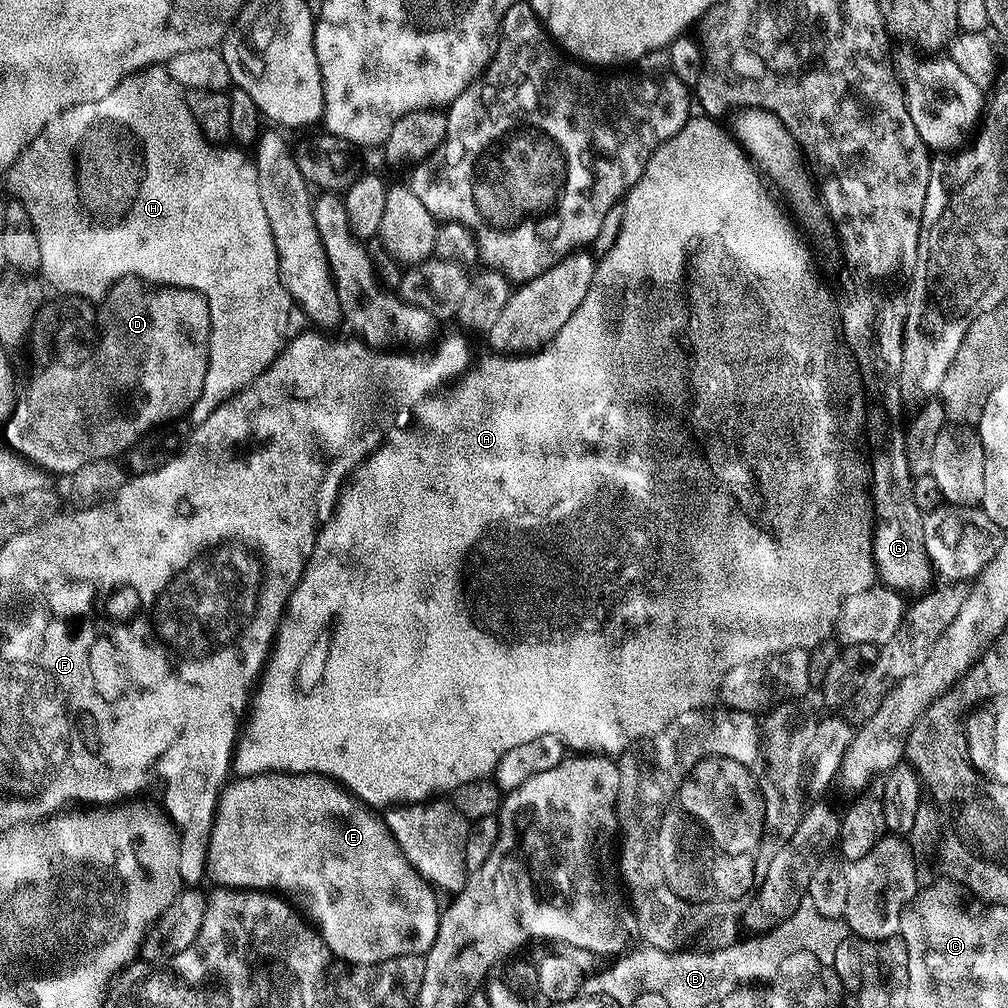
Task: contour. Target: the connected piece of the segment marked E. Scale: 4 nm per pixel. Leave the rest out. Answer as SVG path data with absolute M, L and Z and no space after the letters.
M264 772L260 776L241 776L233 779L221 791L216 802L216 814L212 817L212 833L208 839L208 871L207 875L212 876L212 880L216 886L223 886L226 888L238 888L241 890L275 890L280 894L289 894L288 892L297 892L300 895L299 907L302 909L303 915L318 929L320 936L326 942L326 946L331 950L332 955L338 960L343 960L346 964L380 964L384 960L390 958L398 958L399 956L418 956L423 957L430 950L430 946L434 946L434 938L438 934L438 926L440 925L440 913L442 911L442 904L436 901L433 885L429 884L419 872L416 867L404 857L404 851L400 849L400 843L397 842L395 835L390 831L387 823L383 819L379 820L377 813L364 804L338 780L332 779L331 776L319 776L317 772L294 772L285 774L282 772Z

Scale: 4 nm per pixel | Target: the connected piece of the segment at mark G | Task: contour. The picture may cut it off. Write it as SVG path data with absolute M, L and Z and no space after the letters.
M876 444L872 448L873 456L870 456L870 512L874 517L872 526L872 562L875 575L879 583L885 588L892 588L893 591L901 594L916 592L912 594L924 594L933 587L934 569L932 561L928 558L928 552L924 549L924 521L922 514L914 506L911 495L900 489L896 481L896 468L892 465L892 456Z

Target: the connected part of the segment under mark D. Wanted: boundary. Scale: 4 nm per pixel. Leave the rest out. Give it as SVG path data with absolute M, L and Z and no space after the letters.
M127 276L112 285L108 295L102 301L102 307L104 307L104 313L101 314L100 320L104 323L104 333L100 336L100 345L97 346L96 353L85 364L76 364L73 368L68 364L49 363L44 368L46 369L45 372L37 374L32 385L28 388L28 393L25 396L23 393L22 403L15 409L6 425L6 432L8 432L9 438L12 439L12 442L10 441L11 447L27 459L44 467L47 471L52 470L71 474L77 472L82 466L86 466L86 462L110 460L119 457L145 434L164 426L159 426L159 424L164 424L167 420L174 419L175 416L183 417L188 409L194 406L198 394L202 394L204 389L206 370L208 369L208 347L210 346L210 306L205 296L198 294L192 288L153 286L136 276Z

